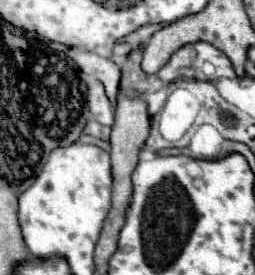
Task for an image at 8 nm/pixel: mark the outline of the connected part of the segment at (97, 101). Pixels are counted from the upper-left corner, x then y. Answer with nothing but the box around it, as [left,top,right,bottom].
[88,82,114,126]

